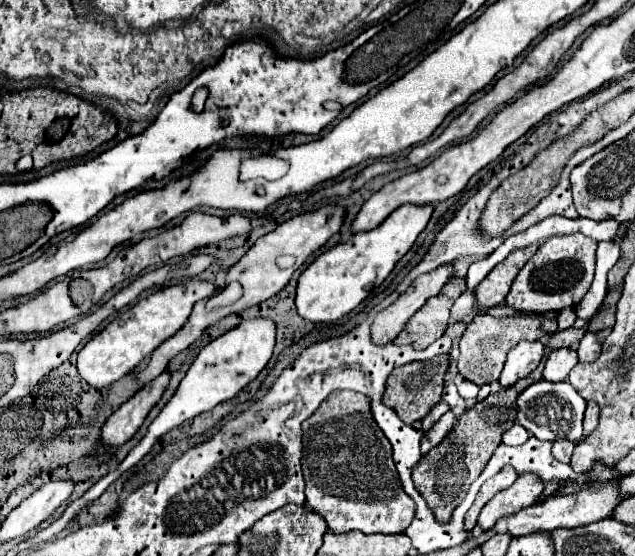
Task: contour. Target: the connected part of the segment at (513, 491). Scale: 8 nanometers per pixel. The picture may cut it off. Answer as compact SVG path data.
M520 475L516 479L516 483L500 493L496 493L486 505L484 509L480 511L480 517L478 517L478 523L482 525L482 529L490 529L500 517L504 515L512 515L512 513L518 513L520 509L524 507L530 507L532 503L538 501L538 497L542 495L542 489L544 489L544 483L538 475Z

